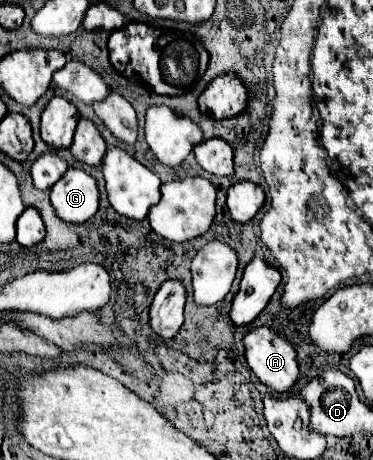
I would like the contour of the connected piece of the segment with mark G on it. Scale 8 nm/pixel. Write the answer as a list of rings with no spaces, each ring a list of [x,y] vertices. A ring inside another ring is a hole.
[[[68,167],[62,179],[52,187],[52,207],[58,217],[68,223],[84,223],[98,211],[98,185],[96,179],[84,169]]]

